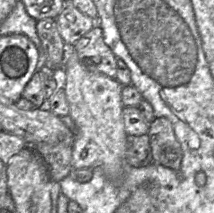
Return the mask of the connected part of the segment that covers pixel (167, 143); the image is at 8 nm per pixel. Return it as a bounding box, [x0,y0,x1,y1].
[149,117,182,169]

